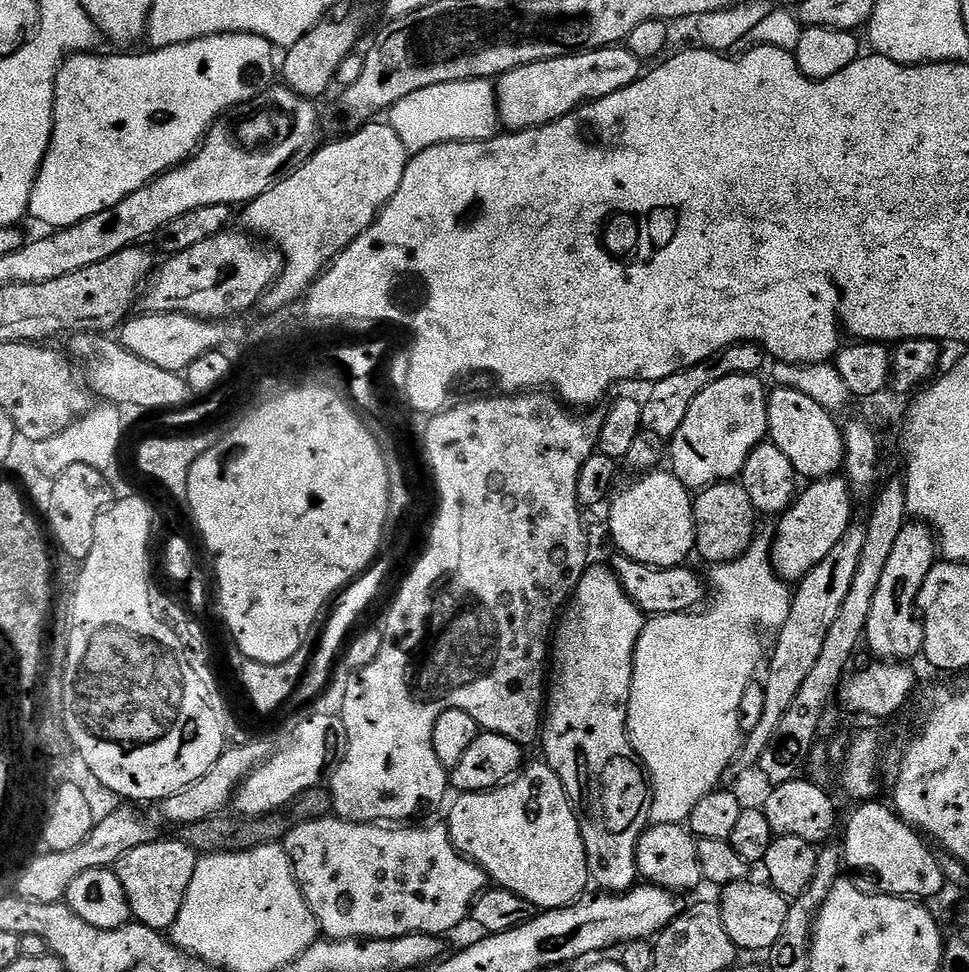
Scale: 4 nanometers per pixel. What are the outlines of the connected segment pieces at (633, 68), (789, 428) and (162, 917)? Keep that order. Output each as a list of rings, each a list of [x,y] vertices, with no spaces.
[[[627,46],[599,48],[593,52],[576,52],[572,56],[563,56],[553,60],[534,62],[526,66],[518,66],[504,73],[495,81],[496,105],[500,111],[500,124],[512,132],[522,132],[526,128],[540,128],[543,124],[555,124],[557,120],[583,108],[594,100],[601,100],[610,94],[618,94],[626,90],[642,75],[642,62]]]
[[[773,387],[768,392],[768,436],[794,466],[797,477],[805,481],[824,480],[837,475],[844,463],[844,434],[837,417],[827,412],[814,398],[806,398],[793,388]]]
[[[153,838],[150,843],[131,848],[126,854],[119,856],[114,871],[118,882],[122,882],[122,890],[126,890],[132,920],[148,928],[171,929],[182,910],[190,878],[194,878],[197,859],[198,853],[183,839],[160,840],[160,838]]]

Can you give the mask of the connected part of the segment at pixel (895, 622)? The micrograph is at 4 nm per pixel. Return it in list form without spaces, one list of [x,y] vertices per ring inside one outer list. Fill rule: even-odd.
[[[908,522],[898,535],[890,558],[886,561],[886,568],[882,573],[882,580],[878,583],[877,593],[874,594],[873,606],[870,608],[866,631],[866,646],[873,652],[873,657],[884,662],[908,662],[911,656],[919,657],[924,650],[924,626],[918,619],[918,601],[922,582],[926,582],[926,574],[938,563],[938,540],[933,529],[923,522]]]

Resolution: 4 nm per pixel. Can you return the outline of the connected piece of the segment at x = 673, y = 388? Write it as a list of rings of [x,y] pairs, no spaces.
[[[735,344],[694,366],[690,366],[681,372],[670,374],[670,378],[662,378],[651,385],[648,397],[643,397],[642,422],[643,431],[658,434],[665,442],[671,441],[672,435],[686,422],[686,414],[690,414],[690,406],[706,386],[714,386],[727,376],[755,376],[761,370],[766,353],[756,344]]]

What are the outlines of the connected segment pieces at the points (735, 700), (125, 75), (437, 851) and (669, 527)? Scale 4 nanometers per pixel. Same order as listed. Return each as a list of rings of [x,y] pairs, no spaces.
[[[763,538],[753,540],[752,545],[749,546],[743,556],[739,556],[730,564],[718,564],[711,569],[711,596],[707,607],[695,614],[679,612],[669,616],[653,616],[645,623],[643,630],[640,632],[640,637],[636,643],[634,662],[632,663],[632,689],[628,703],[628,739],[631,740],[632,748],[636,751],[640,763],[644,765],[647,775],[650,777],[650,820],[652,824],[684,824],[686,814],[692,812],[694,806],[698,806],[698,802],[702,802],[706,793],[713,791],[719,785],[716,783],[721,783],[724,780],[724,772],[732,765],[733,760],[740,755],[742,743],[740,703],[746,686],[753,683],[755,677],[752,675],[756,672],[756,655],[760,652],[760,631],[775,633],[784,625],[786,618],[790,618],[793,589],[781,579],[771,562],[773,563],[770,559],[769,541],[767,539],[764,541]]]
[[[227,32],[217,36],[198,38],[194,42],[182,42],[178,46],[152,48],[148,52],[140,52],[137,56],[96,56],[97,54],[73,54],[67,59],[56,75],[56,97],[54,98],[54,122],[52,123],[52,141],[48,147],[46,158],[38,170],[38,178],[34,182],[34,190],[30,194],[28,216],[38,223],[45,224],[45,229],[59,230],[72,228],[78,222],[90,218],[94,214],[109,212],[122,198],[134,194],[142,186],[146,186],[163,172],[169,172],[183,164],[196,152],[204,142],[204,135],[212,129],[215,120],[219,120],[226,112],[250,102],[255,96],[261,96],[266,89],[273,87],[278,76],[278,56],[273,44],[266,38],[246,34],[245,32]]]
[[[335,814],[320,817],[318,820],[307,820],[305,824],[300,824],[297,828],[292,828],[282,841],[282,847],[291,858],[296,881],[314,914],[314,918],[320,924],[320,931],[330,940],[373,940],[374,938],[398,938],[406,934],[421,932],[431,936],[443,937],[444,932],[452,932],[463,920],[469,919],[472,911],[472,904],[485,891],[489,883],[488,876],[473,860],[462,855],[456,847],[452,845],[452,839],[447,827],[443,823],[428,824],[425,828],[404,828],[408,826],[385,826],[380,822],[371,824],[359,824],[356,820],[342,820]]]
[[[653,470],[633,480],[636,481],[620,493],[617,491],[607,505],[613,542],[623,555],[639,564],[651,568],[681,567],[687,561],[684,559],[696,552],[693,493],[670,470]]]

